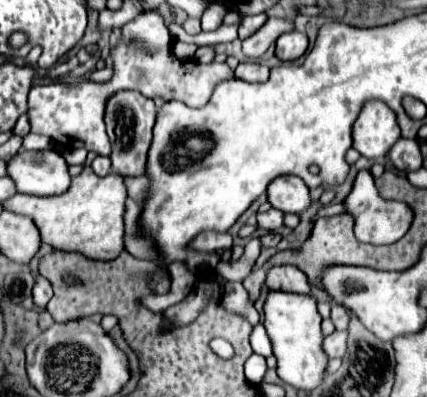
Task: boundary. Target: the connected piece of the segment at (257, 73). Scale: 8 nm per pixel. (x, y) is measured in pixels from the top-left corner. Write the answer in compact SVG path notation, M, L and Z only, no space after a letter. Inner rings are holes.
M241 63L235 69L235 79L251 81L251 83L263 83L269 79L269 67L257 65L257 63Z

